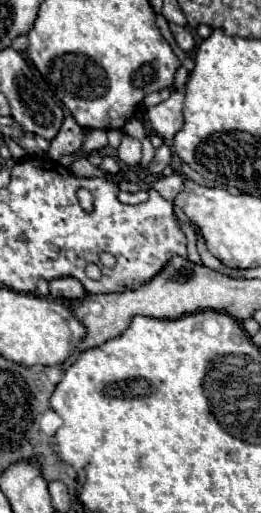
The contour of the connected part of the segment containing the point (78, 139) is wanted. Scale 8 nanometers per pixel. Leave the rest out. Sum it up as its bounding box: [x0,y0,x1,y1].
[46,117,84,161]

